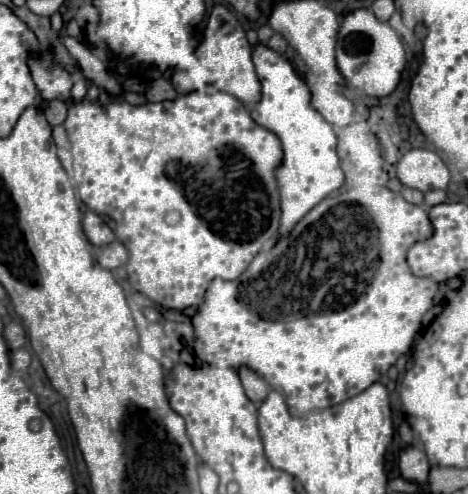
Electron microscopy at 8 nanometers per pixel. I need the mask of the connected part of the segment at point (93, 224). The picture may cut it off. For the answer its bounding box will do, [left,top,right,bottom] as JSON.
[82,212,114,248]

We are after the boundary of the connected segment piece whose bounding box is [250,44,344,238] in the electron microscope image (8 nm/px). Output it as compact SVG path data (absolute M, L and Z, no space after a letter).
M256 44L252 48L252 62L262 84L262 98L250 110L250 114L260 126L268 128L280 138L284 150L284 158L276 168L282 210L278 236L284 238L294 230L294 226L306 216L308 210L312 210L318 202L322 202L344 184L344 172L336 154L338 136L334 128L322 118L322 114L312 108L312 94L308 84L282 54L268 48L266 44Z

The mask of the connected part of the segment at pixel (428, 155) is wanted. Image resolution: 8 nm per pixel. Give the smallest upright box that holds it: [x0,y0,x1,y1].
[398,150,450,192]

